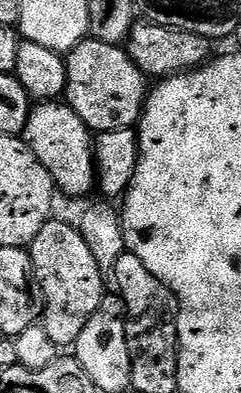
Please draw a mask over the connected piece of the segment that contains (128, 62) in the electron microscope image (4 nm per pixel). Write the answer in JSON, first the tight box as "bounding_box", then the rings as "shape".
{"bounding_box":[64,38,151,134],"shape":[[[86,38],[67,53],[65,69],[67,86],[64,103],[75,110],[75,114],[79,114],[90,132],[100,134],[107,130],[123,130],[134,127],[140,121],[145,97],[151,88],[124,47]]]}

